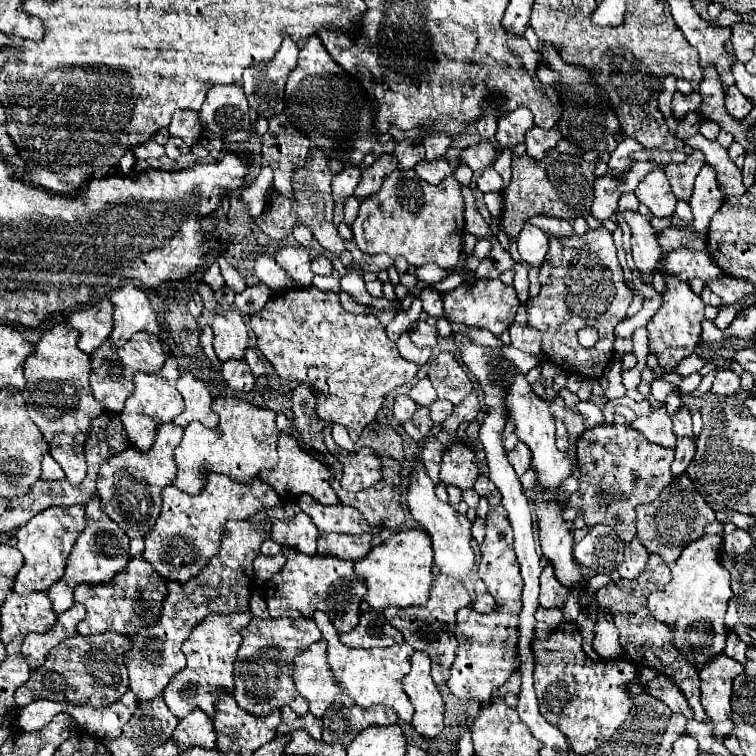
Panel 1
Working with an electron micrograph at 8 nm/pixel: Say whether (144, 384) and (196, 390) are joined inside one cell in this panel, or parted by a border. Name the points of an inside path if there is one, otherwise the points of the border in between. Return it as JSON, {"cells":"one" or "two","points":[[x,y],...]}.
{"cells":"two","points":[[174,422],[174,418],[184,411],[182,395],[173,384],[180,377],[181,370]]}

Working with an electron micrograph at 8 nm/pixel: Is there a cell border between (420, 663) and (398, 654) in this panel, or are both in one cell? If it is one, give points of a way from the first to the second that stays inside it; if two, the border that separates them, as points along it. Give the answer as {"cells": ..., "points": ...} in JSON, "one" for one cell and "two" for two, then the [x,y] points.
{"cells":"two","points":[[411,724],[414,710],[407,694],[403,691],[401,679],[411,670],[411,657],[414,650]]}

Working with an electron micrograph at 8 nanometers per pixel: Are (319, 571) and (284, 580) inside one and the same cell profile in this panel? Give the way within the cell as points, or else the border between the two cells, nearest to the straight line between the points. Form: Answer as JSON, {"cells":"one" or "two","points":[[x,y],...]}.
{"cells":"one","points":[[311,576],[302,580]]}

